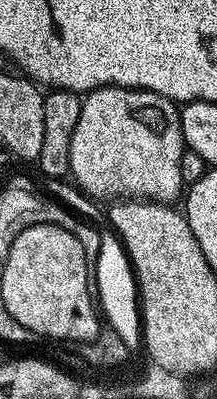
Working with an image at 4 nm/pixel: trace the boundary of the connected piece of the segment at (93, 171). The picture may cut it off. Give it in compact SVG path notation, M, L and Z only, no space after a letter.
M97 88L82 99L79 122L75 122L75 134L71 134L71 166L69 171L72 179L77 179L78 186L87 195L94 196L97 200L109 200L108 202L173 202L173 199L177 195L180 197L183 192L179 162L187 149L185 147L185 139L181 133L182 123L183 116L179 111L178 105L159 94L142 92L135 88Z

